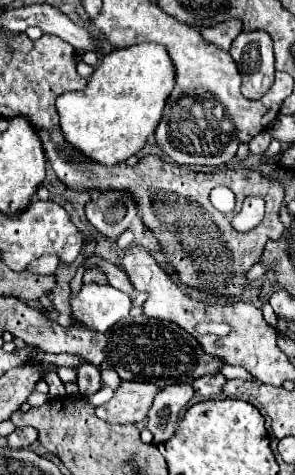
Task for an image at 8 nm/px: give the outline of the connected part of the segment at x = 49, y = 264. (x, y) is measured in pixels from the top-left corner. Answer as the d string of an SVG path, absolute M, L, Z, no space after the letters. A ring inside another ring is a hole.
M44 255L44 257L34 259L34 261L28 265L28 271L30 271L30 273L36 273L36 275L54 275L56 267L58 267L58 257L54 257L54 255Z

